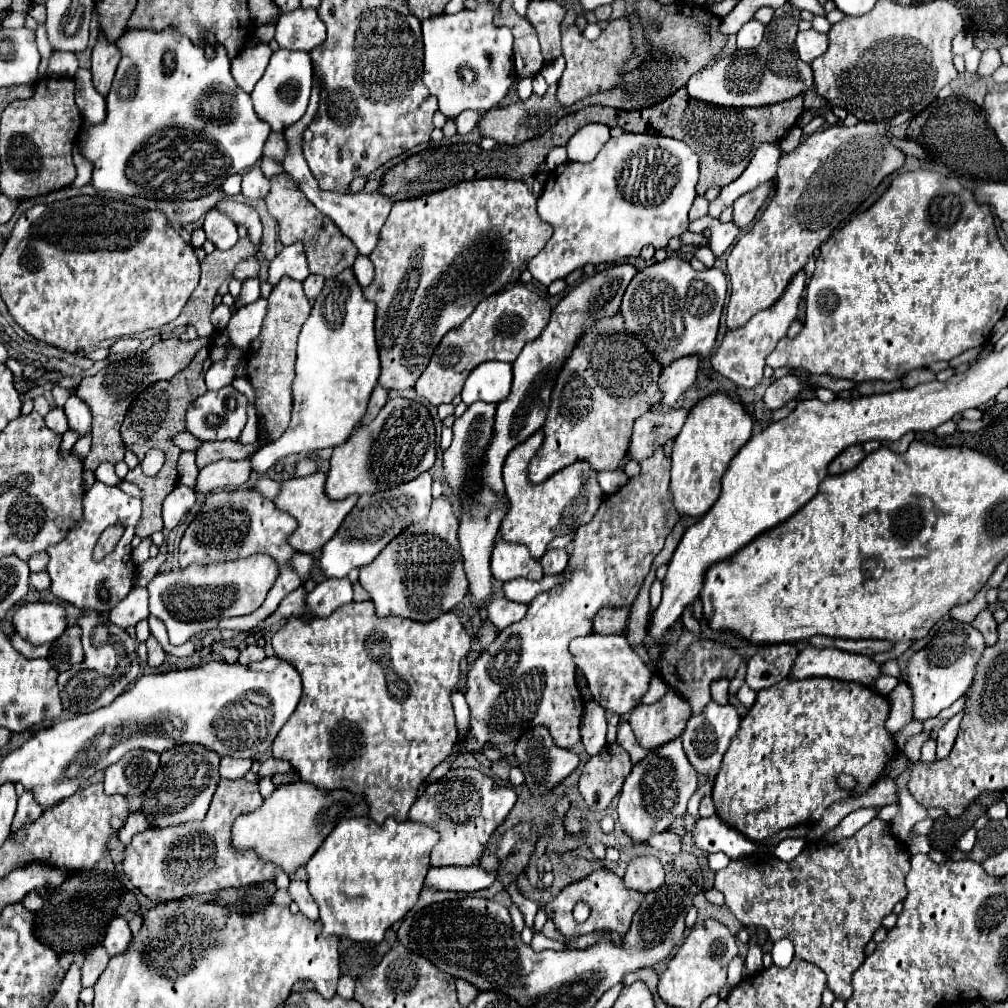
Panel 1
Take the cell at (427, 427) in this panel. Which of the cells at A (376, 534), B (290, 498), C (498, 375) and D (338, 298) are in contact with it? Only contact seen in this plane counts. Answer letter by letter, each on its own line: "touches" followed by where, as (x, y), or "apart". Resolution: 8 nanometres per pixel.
A: touches (395, 486)
B: touches (335, 499)
C: apart
D: touches (348, 437)

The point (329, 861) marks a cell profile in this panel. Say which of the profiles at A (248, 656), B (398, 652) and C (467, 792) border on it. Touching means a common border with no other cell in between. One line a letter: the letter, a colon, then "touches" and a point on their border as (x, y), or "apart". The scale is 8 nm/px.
A: apart
B: touches (385, 819)
C: touches (429, 827)

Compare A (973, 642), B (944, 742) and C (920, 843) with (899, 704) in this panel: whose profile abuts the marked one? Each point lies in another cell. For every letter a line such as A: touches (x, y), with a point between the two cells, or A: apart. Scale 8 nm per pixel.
A: touches (912, 699)
B: apart
C: apart

